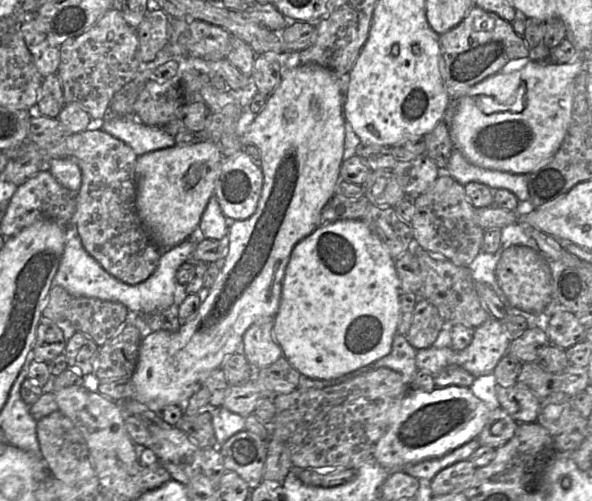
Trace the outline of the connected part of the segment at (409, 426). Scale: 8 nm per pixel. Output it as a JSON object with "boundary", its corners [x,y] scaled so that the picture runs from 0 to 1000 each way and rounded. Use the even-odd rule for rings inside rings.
{"boundary":[[[760,768],[730,778],[691,778],[677,798],[666,840],[635,884],[630,914],[649,934],[666,940],[691,926],[747,912],[807,876],[826,820],[792,772]]]}

